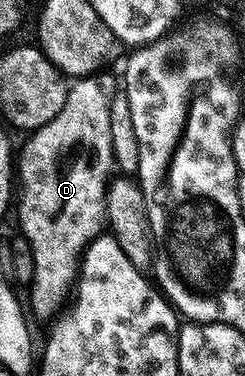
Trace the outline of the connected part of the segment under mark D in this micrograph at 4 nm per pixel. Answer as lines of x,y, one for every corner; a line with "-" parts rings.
101,70
99,72
93,72
92,75
90,76
79,76
77,79
73,81
68,87
68,98
64,98
64,106
60,110
60,114
56,114
56,118
52,118
52,122
48,122
44,126
40,126
39,128
33,129
29,133
30,136
26,140
26,145
23,146
22,148
22,157
19,158
17,157
16,160
16,176
18,179
18,176
20,179
22,179
22,201
19,202
18,204
18,224
20,227
22,227
22,232
21,235
24,237
24,239
29,242
30,244
30,249
32,250
32,262
34,263
34,279
30,281
28,285
28,291
30,291
30,308
29,311
33,313
32,311
35,312
35,314
40,317
40,318
54,318
59,315
63,311
64,305
67,303
68,297
71,295
72,292
72,287
75,285
76,279
78,277
78,270
82,262
82,254
83,251
86,247
87,244
90,244
91,242
94,241
98,236
103,235
104,232
104,225
106,224
106,186
108,183
108,179
111,177
112,171
110,172
110,168
113,169
115,167
115,162
114,162
114,151
112,150
112,129
110,127
110,124
108,123
108,118
110,117
110,107
112,106
112,98
114,97
114,93
119,91
120,88
120,80
118,77
118,80
116,77
113,76
112,73
110,73
110,70

